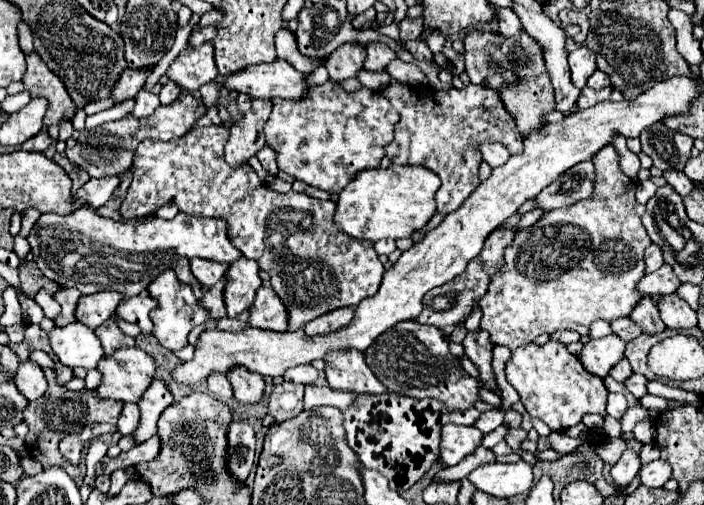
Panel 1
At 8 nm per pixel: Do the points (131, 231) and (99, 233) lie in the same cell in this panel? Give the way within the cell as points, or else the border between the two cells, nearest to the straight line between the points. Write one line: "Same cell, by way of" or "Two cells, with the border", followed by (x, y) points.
Same cell, by way of (115, 235)

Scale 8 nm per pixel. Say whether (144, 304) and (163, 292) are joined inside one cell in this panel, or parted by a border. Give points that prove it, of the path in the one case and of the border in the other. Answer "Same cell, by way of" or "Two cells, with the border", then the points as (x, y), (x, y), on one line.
Two cells, with the border (148, 292), (150, 296), (156, 298), (159, 302), (158, 308), (153, 311), (152, 315), (154, 323), (153, 335)

